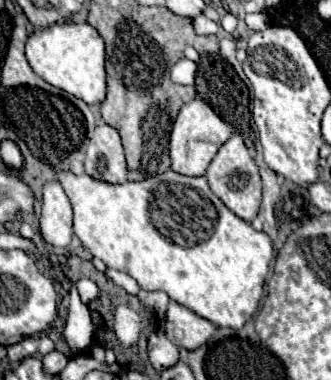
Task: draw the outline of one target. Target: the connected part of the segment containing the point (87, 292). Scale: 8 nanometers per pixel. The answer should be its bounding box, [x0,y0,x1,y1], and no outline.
[76,278,98,304]

